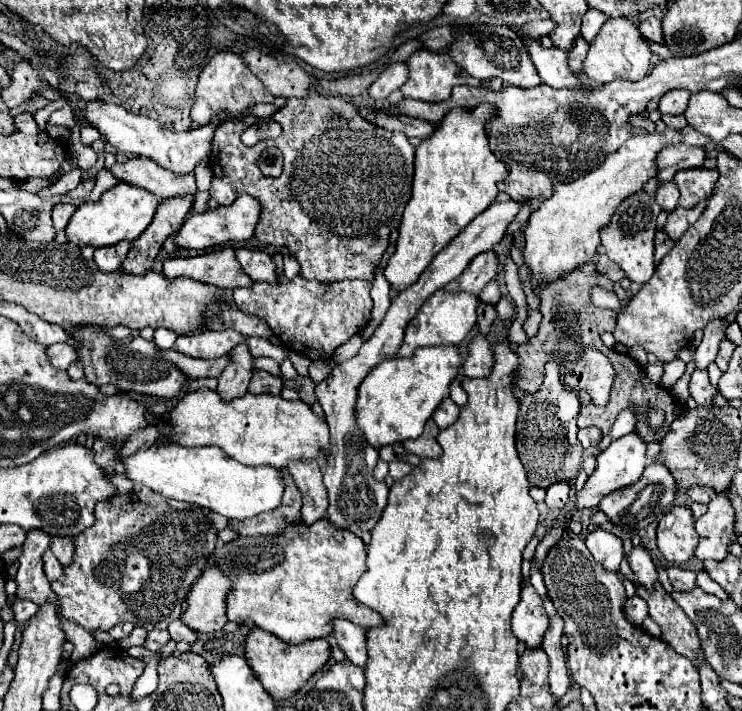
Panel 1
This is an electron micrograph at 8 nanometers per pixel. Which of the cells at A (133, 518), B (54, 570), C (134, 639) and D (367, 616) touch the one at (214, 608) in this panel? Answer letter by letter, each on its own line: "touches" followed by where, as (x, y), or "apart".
A: touches (185, 598)
B: apart
C: apart
D: touches (229, 588)

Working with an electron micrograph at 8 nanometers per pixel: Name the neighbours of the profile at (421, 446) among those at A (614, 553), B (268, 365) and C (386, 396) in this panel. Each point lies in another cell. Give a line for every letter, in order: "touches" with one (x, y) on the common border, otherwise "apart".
A: apart
B: apart
C: touches (420, 435)

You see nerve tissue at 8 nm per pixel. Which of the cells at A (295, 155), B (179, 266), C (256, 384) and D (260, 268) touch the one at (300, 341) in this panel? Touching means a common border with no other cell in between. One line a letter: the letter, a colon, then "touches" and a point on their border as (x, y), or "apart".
A: touches (333, 281)
B: touches (242, 286)
C: apart
D: touches (268, 281)

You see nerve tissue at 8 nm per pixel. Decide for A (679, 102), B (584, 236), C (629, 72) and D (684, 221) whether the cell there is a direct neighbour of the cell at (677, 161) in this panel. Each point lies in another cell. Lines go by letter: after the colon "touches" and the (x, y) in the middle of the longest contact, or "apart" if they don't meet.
A: apart
B: touches (659, 152)
C: apart
D: apart

